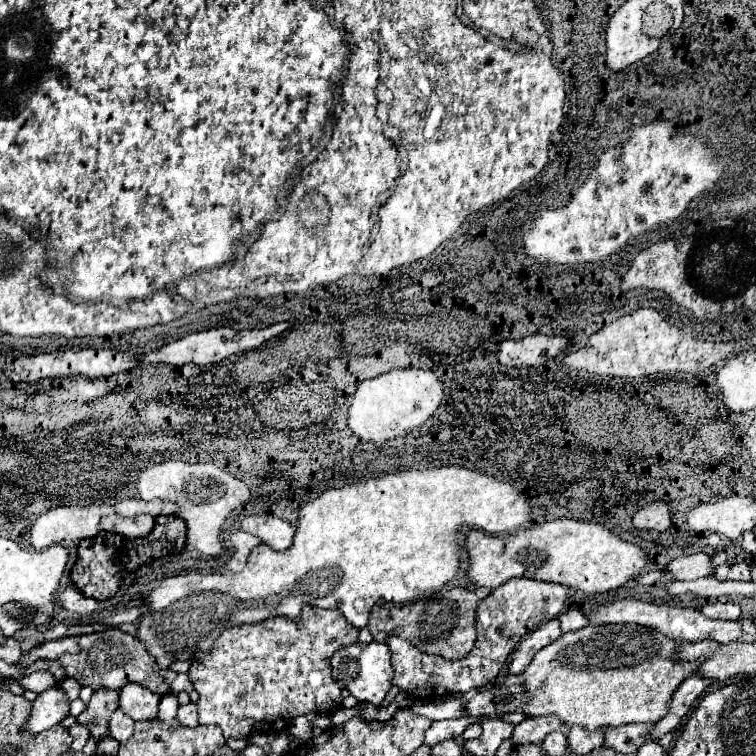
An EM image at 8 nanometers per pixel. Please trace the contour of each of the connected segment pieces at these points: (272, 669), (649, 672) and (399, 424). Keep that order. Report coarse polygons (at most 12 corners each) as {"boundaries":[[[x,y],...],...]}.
{"boundaries":[[[305,606],[225,630],[191,660],[199,724],[225,740],[331,714],[329,658],[357,642]],[[633,624],[587,626],[521,674],[525,716],[657,722],[701,662]],[[391,370],[359,384],[347,426],[381,446],[439,408],[431,370]]]}

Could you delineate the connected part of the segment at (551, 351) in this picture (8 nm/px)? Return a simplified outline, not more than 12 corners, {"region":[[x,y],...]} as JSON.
{"region":[[563,336],[505,340],[503,366],[541,366],[567,348]]}

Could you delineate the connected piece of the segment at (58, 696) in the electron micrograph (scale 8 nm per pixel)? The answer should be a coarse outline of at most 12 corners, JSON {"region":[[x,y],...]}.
{"region":[[59,686],[39,694],[21,734],[39,734],[69,714]]}

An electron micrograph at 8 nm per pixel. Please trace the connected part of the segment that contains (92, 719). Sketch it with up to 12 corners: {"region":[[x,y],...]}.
{"region":[[95,690],[77,722],[95,740],[109,734],[109,716],[117,708],[117,690]]}

